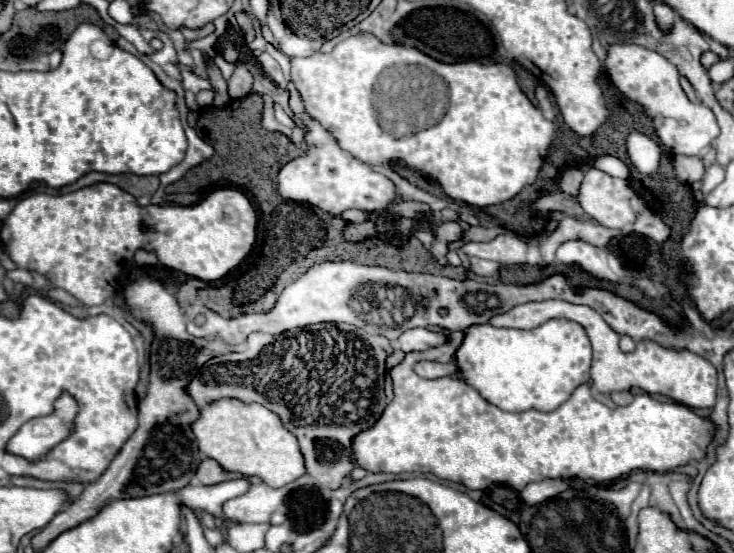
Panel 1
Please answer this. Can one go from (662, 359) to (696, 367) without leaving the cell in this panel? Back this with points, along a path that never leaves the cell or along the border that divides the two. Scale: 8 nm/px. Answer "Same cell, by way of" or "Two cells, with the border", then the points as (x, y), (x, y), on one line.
Same cell, by way of (680, 362)

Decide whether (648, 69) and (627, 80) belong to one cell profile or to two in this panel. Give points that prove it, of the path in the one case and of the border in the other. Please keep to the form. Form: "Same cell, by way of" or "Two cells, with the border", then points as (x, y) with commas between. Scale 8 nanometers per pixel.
Same cell, by way of (637, 74)

